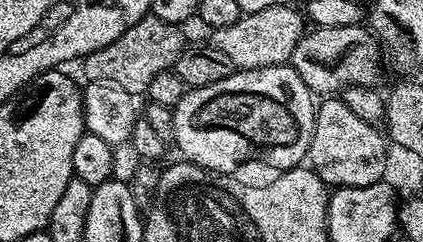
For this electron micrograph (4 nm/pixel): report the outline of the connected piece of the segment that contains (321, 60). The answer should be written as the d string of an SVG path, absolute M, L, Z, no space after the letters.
M363 25L346 28L317 26L303 33L292 52L290 65L302 76L302 84L316 96L336 96L347 86L375 87L378 42Z

